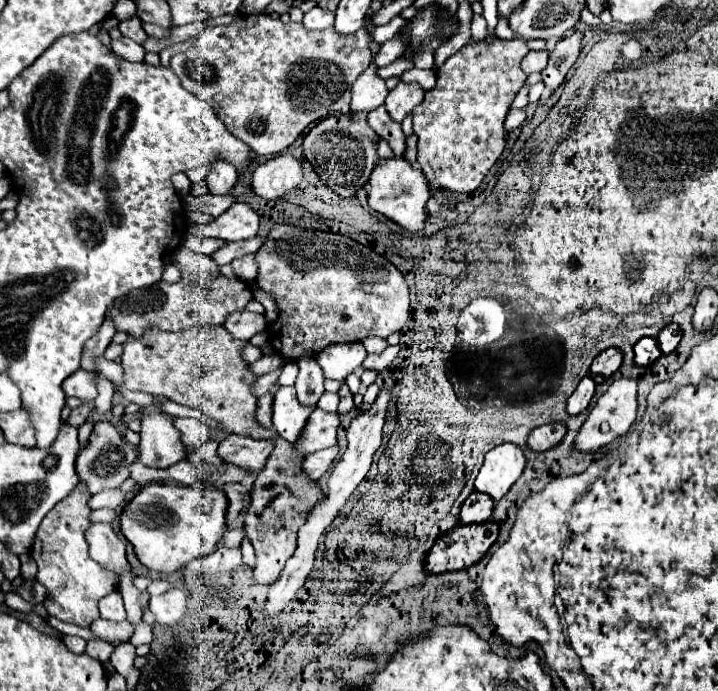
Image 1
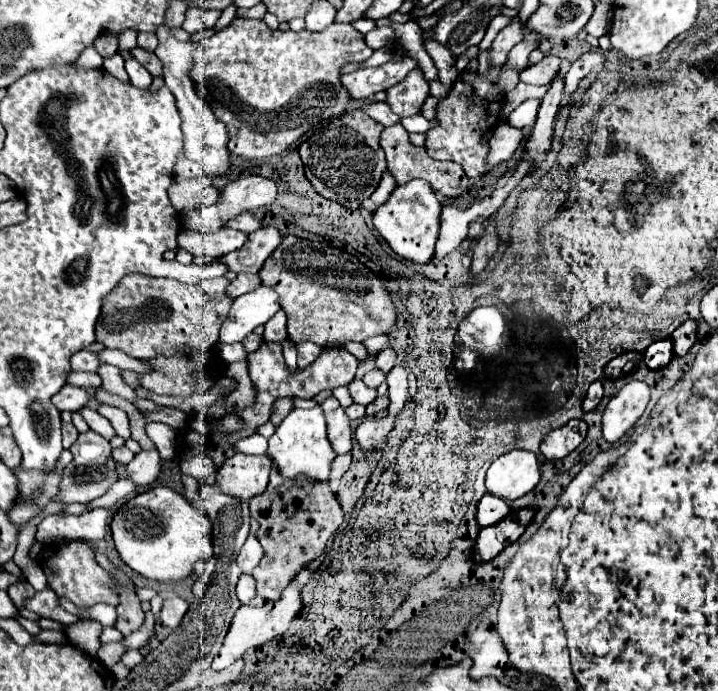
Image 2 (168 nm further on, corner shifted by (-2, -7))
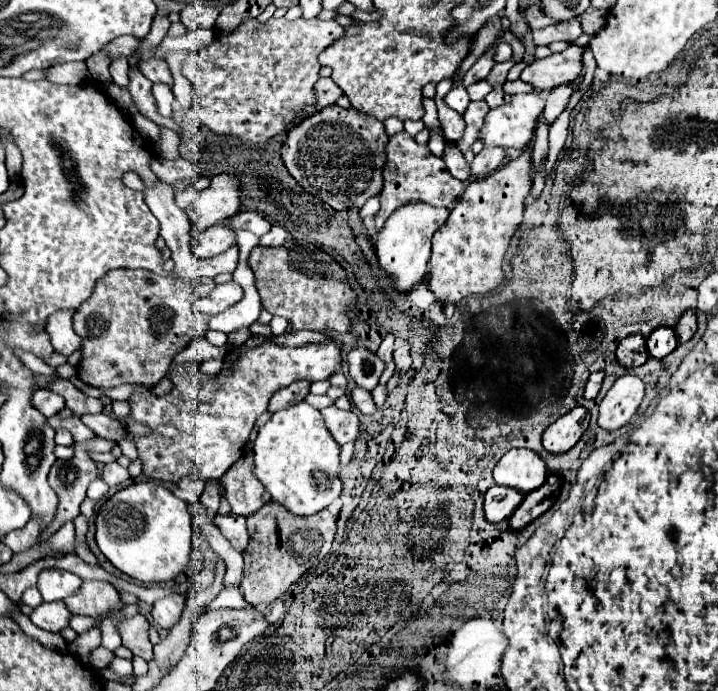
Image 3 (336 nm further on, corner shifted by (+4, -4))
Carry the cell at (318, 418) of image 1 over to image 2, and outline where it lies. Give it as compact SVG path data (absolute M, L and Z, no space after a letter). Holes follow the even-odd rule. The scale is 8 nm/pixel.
M337 408L331 412L325 412L325 418L327 418L327 432L333 444L333 450L337 454L347 454L353 448L353 440L351 440L351 424L345 410Z

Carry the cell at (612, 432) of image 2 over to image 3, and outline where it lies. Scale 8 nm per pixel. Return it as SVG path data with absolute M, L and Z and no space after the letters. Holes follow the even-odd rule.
M635 375L619 377L607 391L599 405L599 427L605 431L617 431L629 423L641 405L645 385Z

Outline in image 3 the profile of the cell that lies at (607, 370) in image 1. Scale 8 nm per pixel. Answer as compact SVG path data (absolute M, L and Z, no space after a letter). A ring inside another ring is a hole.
M631 335L631 337L623 339L617 347L617 359L627 369L643 365L649 359L649 353L647 353L647 347L645 347L645 337Z

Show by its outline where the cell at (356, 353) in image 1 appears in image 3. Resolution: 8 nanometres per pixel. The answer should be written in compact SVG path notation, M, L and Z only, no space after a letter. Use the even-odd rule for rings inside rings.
M263 343L261 347L243 351L235 367L225 365L223 371L213 379L203 377L199 365L171 365L169 371L173 377L173 391L169 395L153 397L151 391L141 389L129 399L131 417L151 427L151 435L139 439L131 437L139 449L139 457L143 459L143 473L147 477L173 483L177 483L185 475L195 475L201 481L219 479L243 455L253 425L257 417L267 409L267 403L275 391L289 387L295 381L327 381L339 371L339 365L341 349L335 343L319 343L305 347L281 347L275 343Z

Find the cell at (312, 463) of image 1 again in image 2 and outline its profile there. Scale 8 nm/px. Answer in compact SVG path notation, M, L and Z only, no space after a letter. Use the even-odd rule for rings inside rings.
M345 454L345 456L337 456L331 464L331 478L329 478L329 484L335 488L339 484L339 478L347 472L351 464L351 454Z

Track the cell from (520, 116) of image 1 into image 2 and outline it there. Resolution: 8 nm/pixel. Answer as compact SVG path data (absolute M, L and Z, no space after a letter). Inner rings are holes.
M499 122L489 142L491 142L491 152L487 156L487 166L497 166L515 154L515 150L523 142L523 132L507 126L505 122Z

